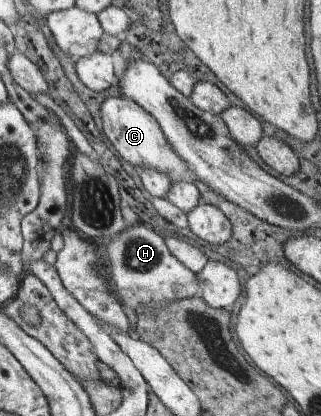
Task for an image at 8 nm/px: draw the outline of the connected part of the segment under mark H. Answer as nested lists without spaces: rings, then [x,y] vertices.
[[[142,222],[125,227],[120,234],[112,236],[104,257],[110,284],[121,304],[136,310],[138,306],[151,303],[162,305],[162,301],[174,302],[199,295],[197,273],[184,266],[166,246],[165,240]]]

